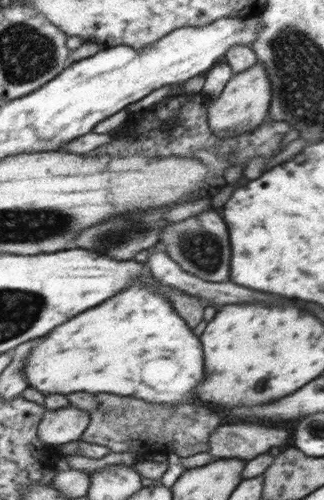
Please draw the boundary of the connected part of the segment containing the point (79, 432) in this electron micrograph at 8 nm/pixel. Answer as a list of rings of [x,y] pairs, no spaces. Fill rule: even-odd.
[[[76,407],[46,411],[39,422],[37,436],[46,446],[53,447],[80,442],[91,422],[91,414]]]

